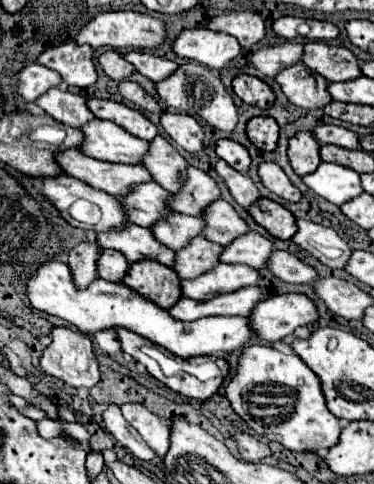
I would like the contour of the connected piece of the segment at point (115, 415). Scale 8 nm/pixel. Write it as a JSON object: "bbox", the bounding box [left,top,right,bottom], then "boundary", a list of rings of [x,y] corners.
{"bbox":[103,403,155,461],"boundary":[[[109,403],[107,405],[107,409],[103,411],[103,425],[137,459],[153,461],[155,453],[147,447],[147,443],[143,443],[143,439],[139,437],[139,433],[127,423],[127,419],[123,417],[119,405],[115,405],[115,403]]]}

